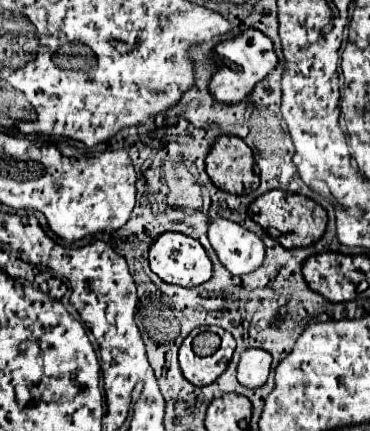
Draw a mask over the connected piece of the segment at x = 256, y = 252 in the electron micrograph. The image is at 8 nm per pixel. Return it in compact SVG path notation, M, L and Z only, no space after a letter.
M214 219L208 227L208 239L220 263L232 275L252 273L264 261L262 239L230 219Z

